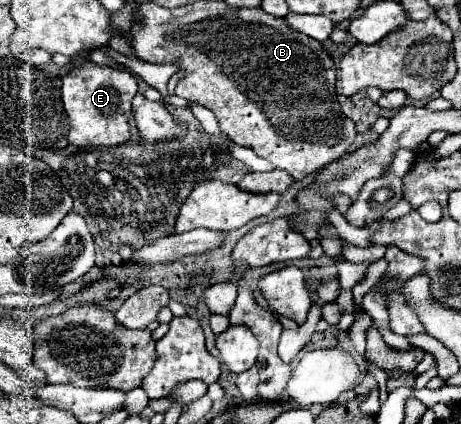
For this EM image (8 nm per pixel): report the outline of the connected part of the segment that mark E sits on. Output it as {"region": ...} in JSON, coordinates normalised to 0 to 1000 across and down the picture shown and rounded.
{"region":[[[187,146],[134,184],[134,241],[152,274],[152,340],[187,344],[256,344],[282,330],[286,231],[299,217],[299,189],[286,170],[256,156],[213,156]]]}

